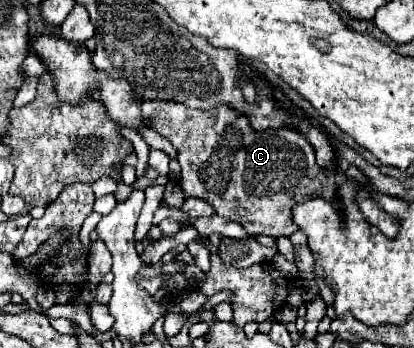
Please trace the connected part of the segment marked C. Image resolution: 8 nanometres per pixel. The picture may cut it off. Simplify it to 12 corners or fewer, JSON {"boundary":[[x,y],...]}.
{"boundary":[[142,99],[176,147],[184,199],[250,235],[290,237],[336,171],[288,127],[228,105]]}

